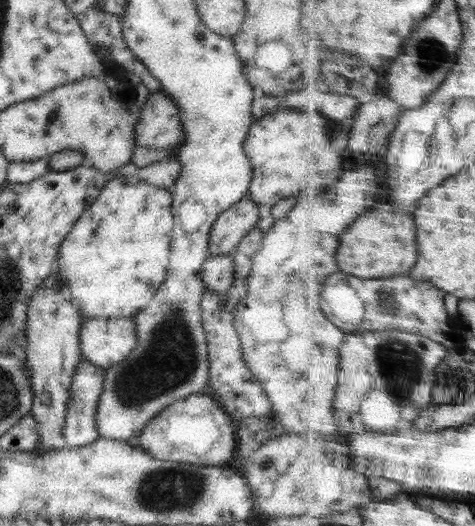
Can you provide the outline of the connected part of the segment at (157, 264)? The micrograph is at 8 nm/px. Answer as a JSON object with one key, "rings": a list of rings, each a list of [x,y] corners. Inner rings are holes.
{"rings":[[[137,176],[113,177],[101,189],[95,202],[79,216],[71,227],[67,238],[59,245],[56,268],[64,278],[60,292],[70,301],[84,318],[134,318],[139,309],[147,307],[158,286],[166,277],[174,213],[171,190],[159,188]]]}

